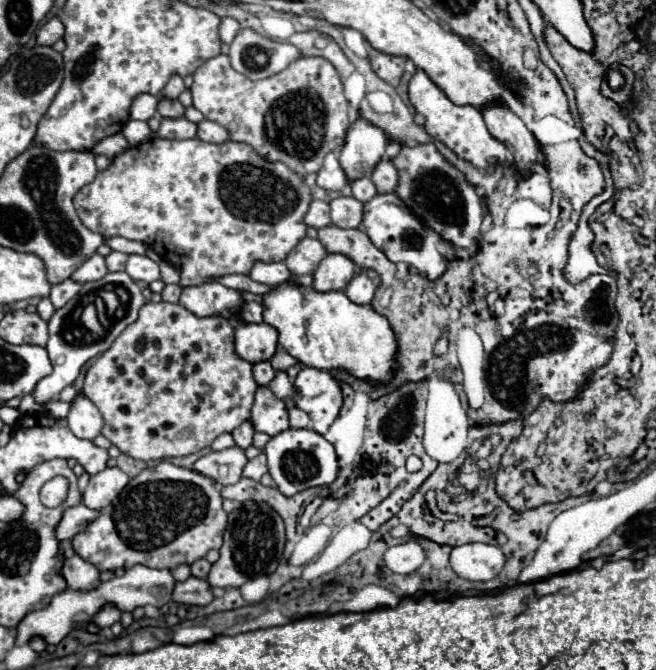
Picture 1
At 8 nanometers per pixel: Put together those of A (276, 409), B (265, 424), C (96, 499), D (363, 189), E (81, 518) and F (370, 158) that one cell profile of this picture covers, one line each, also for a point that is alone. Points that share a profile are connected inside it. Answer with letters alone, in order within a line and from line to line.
A B
C
D
E
F

